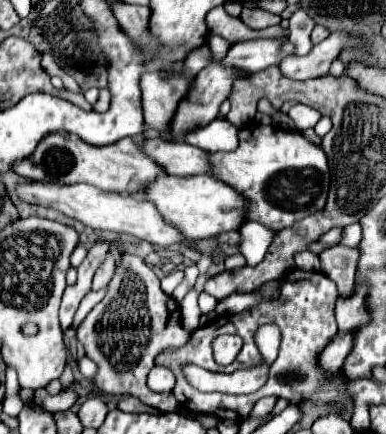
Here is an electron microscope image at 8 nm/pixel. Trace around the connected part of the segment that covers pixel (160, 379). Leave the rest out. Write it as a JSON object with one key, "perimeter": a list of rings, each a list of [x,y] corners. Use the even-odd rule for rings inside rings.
{"perimeter":[[[154,366],[148,376],[148,388],[154,392],[170,392],[174,388],[174,374],[168,368]]]}

